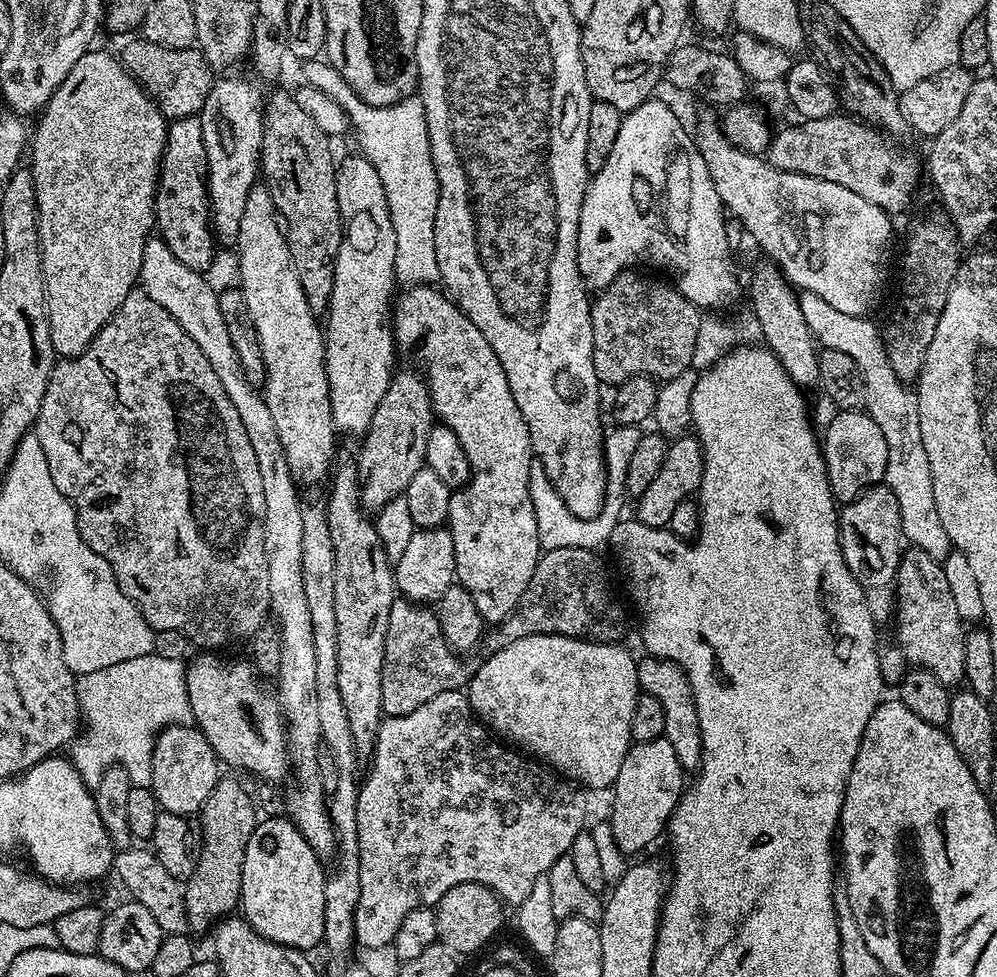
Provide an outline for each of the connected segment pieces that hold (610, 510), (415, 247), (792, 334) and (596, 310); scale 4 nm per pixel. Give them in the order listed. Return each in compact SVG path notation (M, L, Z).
M621 424L613 427L613 429L613 432L609 431L604 438L604 461L608 465L608 495L604 497L602 510L594 518L587 520L586 518L578 518L574 514L570 514L566 502L562 502L558 490L554 490L550 478L546 478L546 470L539 462L533 462L530 466L530 502L534 502L534 518L538 522L538 542L544 552L562 550L563 548L599 549L599 544L603 540L605 543L611 537L614 526L621 520L623 512L620 511L624 508L624 500L626 501L627 466L633 457L634 450L638 447L642 432L635 424Z
M327 59L303 61L300 68L301 79L307 85L324 92L331 103L333 100L348 115L349 122L356 127L359 151L374 166L374 170L378 170L382 186L386 186L390 222L394 222L397 281L404 286L435 285L440 280L438 254L434 250L434 224L438 214L440 183L430 150L426 110L419 95L410 95L390 106L370 106Z
M764 262L764 265L752 276L752 312L756 315L756 324L764 335L763 343L775 354L786 370L789 380L799 384L801 389L819 385L818 378L818 351L817 341L814 339L810 326L806 326L806 318L802 318L802 306L797 289L789 284L784 273L772 262Z
M643 271L618 274L612 285L592 300L594 374L604 386L618 386L635 376L650 376L663 382L692 367L701 309L669 281L667 284L640 272Z

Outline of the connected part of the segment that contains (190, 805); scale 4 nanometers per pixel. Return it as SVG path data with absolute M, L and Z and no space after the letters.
M172 724L156 737L156 745L152 751L152 792L156 802L163 811L189 818L195 817L203 808L206 798L214 790L214 786L222 779L221 761L216 759L216 751L206 742L199 728L184 724Z

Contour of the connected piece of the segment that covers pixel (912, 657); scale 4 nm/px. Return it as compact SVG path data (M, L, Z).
M909 547L900 557L900 565L896 571L894 589L896 588L896 636L895 643L900 645L909 665L925 668L938 682L945 686L960 684L964 678L966 662L966 646L964 637L966 625L958 614L950 586L946 583L944 565L939 560L930 558L930 554L922 554L922 550Z

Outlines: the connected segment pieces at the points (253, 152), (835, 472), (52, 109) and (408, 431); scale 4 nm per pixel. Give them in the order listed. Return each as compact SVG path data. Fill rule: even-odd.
M220 80L213 83L210 94L200 111L200 121L202 122L202 142L206 142L206 167L208 168L208 203L212 210L212 231L219 243L224 246L235 245L240 231L238 226L242 222L242 213L246 210L246 198L250 198L250 190L258 182L258 173L260 172L260 147L264 137L264 101L266 92L260 89L260 84L256 80Z
M840 410L822 432L822 451L830 490L837 501L856 500L868 488L881 483L886 470L886 437L878 422L864 410Z
M89 50L82 58L78 58L78 62L74 62L74 70L70 70L70 74L66 74L66 78L62 82L62 86L58 86L58 90L54 90L54 94L44 105L42 111L39 113L36 128L34 124L34 131L30 136L30 156L32 152L32 165L30 171L34 182L36 183L36 205L38 206L38 222L40 223L40 253L42 254L42 270L44 271L44 293L48 296L48 321L50 322L50 338L52 339L52 349L55 350L57 357L71 358L82 354L90 346L90 342L98 334L98 330L102 330L102 326L106 326L106 322L110 322L110 318L118 310L118 306L122 306L122 302L126 302L126 294L130 294L137 287L140 279L140 267L142 266L142 254L146 242L153 235L154 225L156 223L156 182L160 178L160 159L164 157L164 143L168 137L169 121L156 108L153 102L139 82L135 80L125 69L124 65L120 63L115 55L112 56L108 52L96 52L97 50Z
M397 371L393 375L390 386L387 387L386 394L379 402L378 409L374 412L368 431L362 438L360 454L358 458L356 457L360 501L367 511L377 512L387 502L403 495L416 472L425 467L427 439L435 422L436 416L432 410L431 392L428 389L427 381L414 372Z

